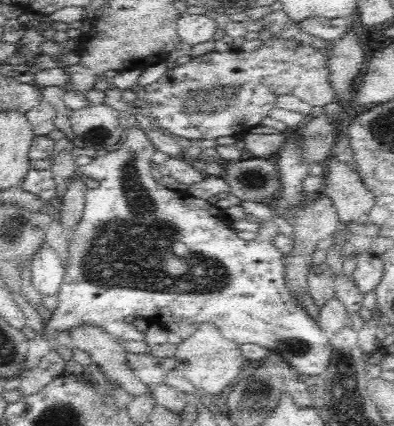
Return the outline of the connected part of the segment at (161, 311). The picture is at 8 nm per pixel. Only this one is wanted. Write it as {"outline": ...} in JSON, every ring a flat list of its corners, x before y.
{"outline":[[136,123,136,126,130,128,130,131,124,135,123,141,115,150,99,154,96,160,93,160,91,163,83,167,77,167,77,171,67,180,67,186,70,186,72,182,76,182,82,176,86,176,86,178,95,178,100,185,97,189,90,189,86,193,82,222,76,224,76,230,67,233,70,249,69,267,66,269,65,284,63,285,62,292,57,297,57,309,50,317,51,319,45,328,45,334,49,337,44,339,44,337,41,338,38,335,35,339,28,342,28,356,26,356,26,362,24,362,24,366,22,367,25,370,30,370,38,364,39,360,49,352,47,342,52,335,56,335,57,332,62,330,72,329,74,326,82,326,82,324,102,328,116,338,122,337,128,340,144,341,144,334,136,331,132,324,123,321,125,316,142,316,142,318,147,319,150,325,159,324,166,326,170,331,178,334,181,340,190,338,204,324,210,324,215,326,217,331,223,336,223,339,228,342,233,342,239,346,254,344,269,350,269,352,279,354,279,357,291,366,295,374,304,374,304,376,320,376,320,374,324,374,324,371,329,366,332,354,331,346,329,345,330,336,318,326,318,323,313,321,313,318,310,318,310,315,297,303,297,300,290,294,285,285,284,270,286,270,286,261,284,261,284,253,276,247,276,236,281,234,281,232,278,223,276,223,277,216,274,214,273,209,269,205,263,204,244,204,244,202,240,204,244,211,250,213,252,218,260,224,256,237,251,241,244,241,236,235,236,230,230,227,229,219,223,211,220,211,220,209,217,209,214,205,208,203,208,201,192,197,188,191,172,191,164,188,155,179,152,179,150,176,150,164,152,164,152,155,156,150,147,132]]}

